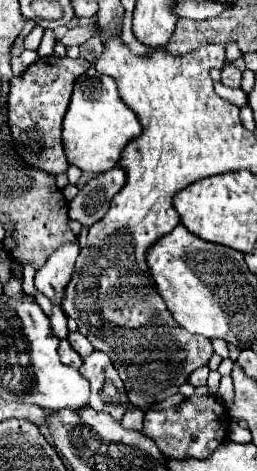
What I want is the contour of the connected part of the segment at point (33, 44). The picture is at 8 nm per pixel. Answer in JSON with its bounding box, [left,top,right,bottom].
[24,26,44,50]

